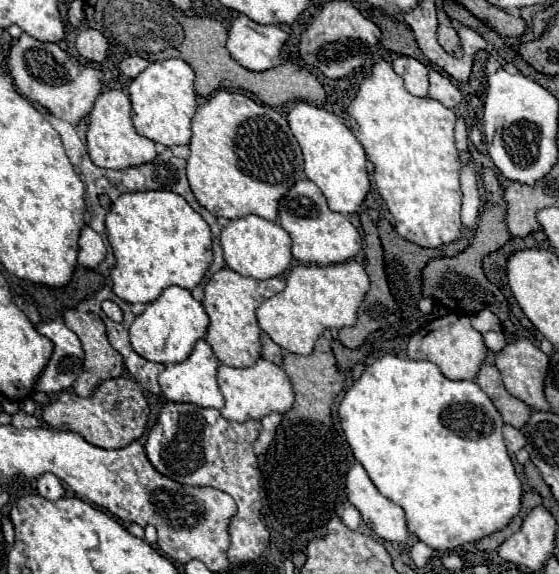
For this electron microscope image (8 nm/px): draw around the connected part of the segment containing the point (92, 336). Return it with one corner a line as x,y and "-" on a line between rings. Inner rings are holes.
65,310
63,312
63,320
65,324
79,336
81,344
83,344
83,352
85,352
85,360
83,360
83,374
75,380
73,384
73,392
77,396
89,396
93,394
93,390
99,386
99,382
107,380
107,378
117,378
123,374
123,358
121,354
109,344
107,334
105,334
105,324
97,314
91,312
77,312
77,310

